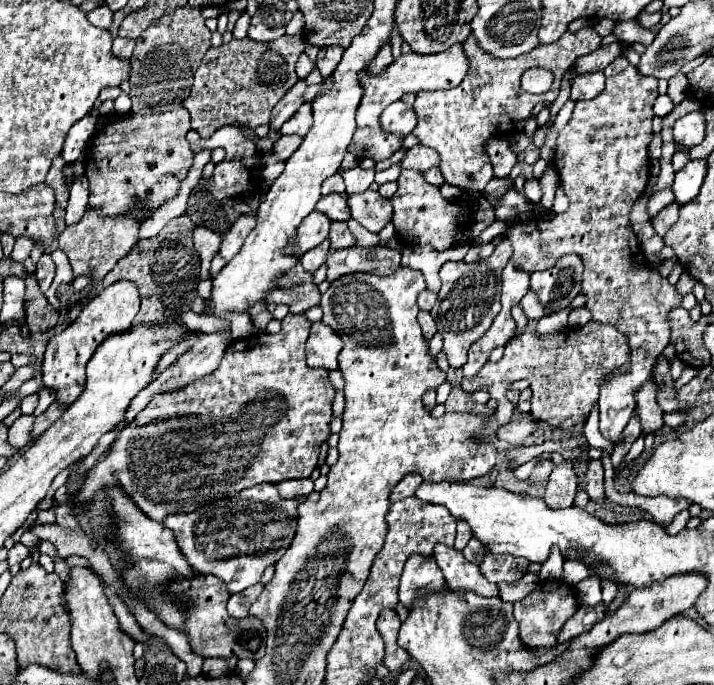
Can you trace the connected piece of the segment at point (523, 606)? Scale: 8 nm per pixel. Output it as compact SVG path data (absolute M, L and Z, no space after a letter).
M540 584L537 588L525 597L522 601L515 602L515 620L519 622L519 636L523 638L525 646L531 648L551 648L557 644L557 634L563 626L563 622L567 622L567 618L571 618L577 610L577 600L575 600L575 592L563 584L557 590L551 590L549 594Z

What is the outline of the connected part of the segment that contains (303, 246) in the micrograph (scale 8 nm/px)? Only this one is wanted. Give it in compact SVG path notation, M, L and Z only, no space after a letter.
M311 212L297 228L295 238L287 244L287 254L291 254L293 258L301 260L303 254L315 246L319 246L327 234L329 234L329 224L331 220L325 214L319 212Z

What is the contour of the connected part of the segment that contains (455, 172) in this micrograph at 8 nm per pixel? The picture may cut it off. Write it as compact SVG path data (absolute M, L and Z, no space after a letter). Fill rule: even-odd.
M581 28L577 32L567 32L559 42L537 46L527 54L521 54L511 60L499 60L483 50L479 50L473 36L469 36L461 48L469 60L469 70L463 82L455 88L447 90L433 90L433 92L419 92L415 98L415 114L417 126L413 134L417 136L419 144L433 148L439 158L439 170L443 178L459 186L463 190L483 190L487 182L493 178L493 166L489 154L485 150L487 140L491 136L511 136L517 130L517 124L531 116L537 102L553 102L559 94L561 76L563 72L579 58L585 56L601 46L601 36L591 28ZM539 66L553 72L553 86L549 92L531 94L521 88L521 76L525 70Z

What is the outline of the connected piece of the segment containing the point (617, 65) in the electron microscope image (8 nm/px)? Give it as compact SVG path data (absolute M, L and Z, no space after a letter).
M619 56L619 58L613 60L603 72L605 72L605 76L613 76L613 74L617 74L617 72L623 72L627 66L629 66L629 60L627 60L625 56Z

